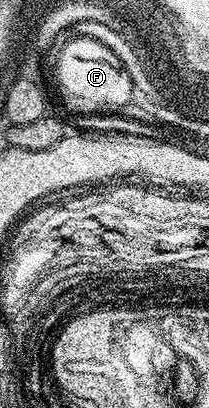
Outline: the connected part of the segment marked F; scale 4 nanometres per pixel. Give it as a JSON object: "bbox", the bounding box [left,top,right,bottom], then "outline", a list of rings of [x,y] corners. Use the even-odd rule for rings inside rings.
{"bbox":[55,36,133,109],"outline":[[[73,36],[59,46],[55,57],[56,81],[70,100],[88,109],[120,109],[123,105],[133,104],[132,81],[127,67],[110,47],[104,46],[98,39]]]}

